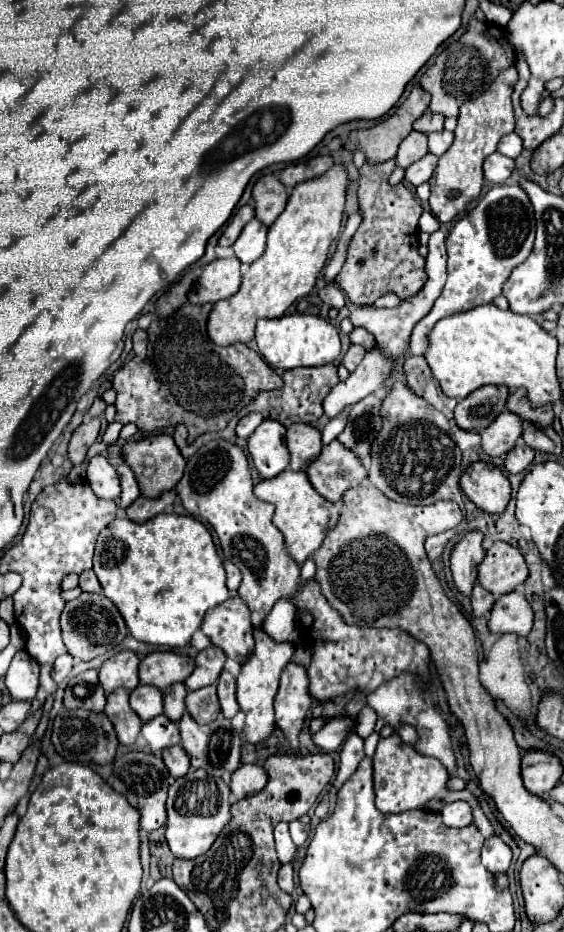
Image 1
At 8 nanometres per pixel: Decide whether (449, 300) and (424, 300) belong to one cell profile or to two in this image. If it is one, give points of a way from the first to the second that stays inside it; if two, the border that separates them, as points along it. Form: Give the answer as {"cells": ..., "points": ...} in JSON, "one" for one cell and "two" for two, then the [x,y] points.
{"cells":"two","points":[[409,352],[411,334],[416,323],[430,313],[436,299],[442,294],[447,281],[446,236]]}

